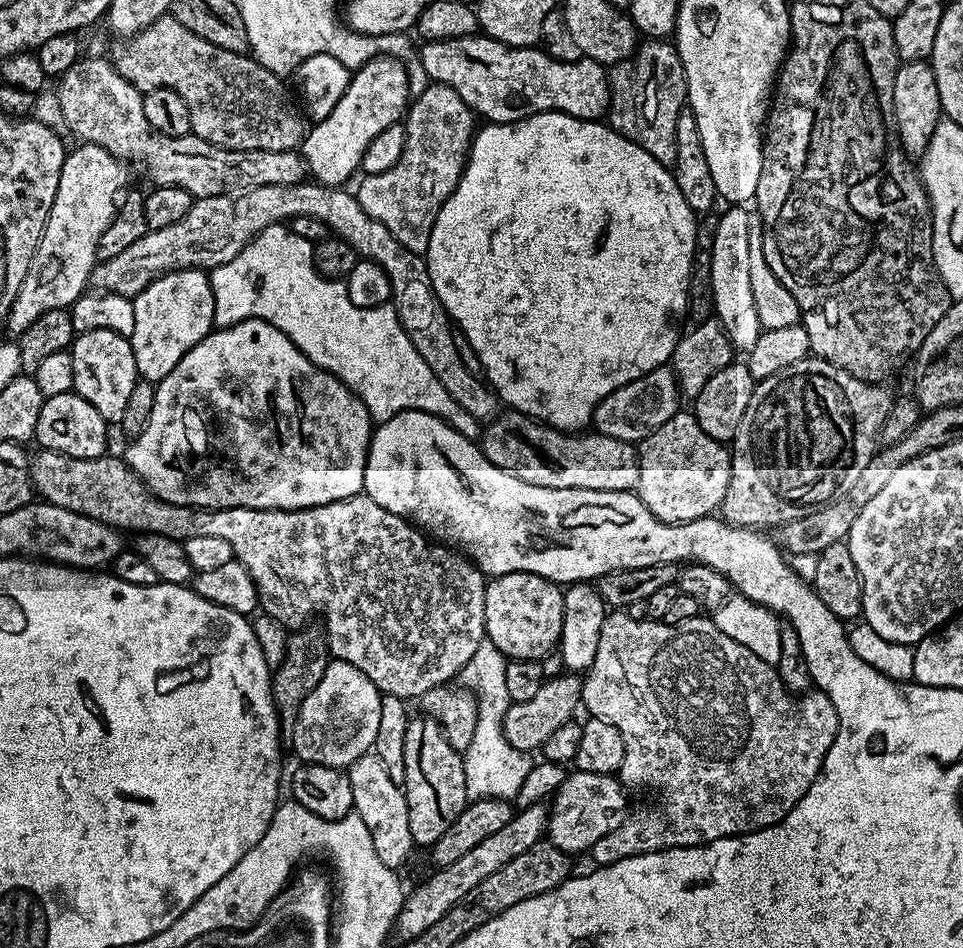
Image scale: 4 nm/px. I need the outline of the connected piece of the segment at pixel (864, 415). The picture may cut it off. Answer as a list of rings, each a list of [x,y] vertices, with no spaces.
[[[815,358],[794,362],[794,366],[786,366],[786,370],[778,370],[778,374],[770,374],[770,378],[759,381],[750,396],[750,406],[746,406],[746,414],[742,414],[742,426],[738,426],[738,434],[730,442],[732,469],[730,470],[730,486],[726,486],[726,498],[722,505],[724,523],[731,524],[734,528],[775,530],[786,522],[794,522],[806,514],[815,512],[818,508],[823,508],[824,505],[836,499],[838,489],[840,492],[850,490],[850,486],[854,486],[854,482],[862,475],[866,462],[870,462],[870,458],[877,452],[880,427],[882,422],[886,422],[886,414],[890,414],[893,393],[890,394],[880,387],[884,386],[854,378],[849,372],[834,366],[830,361]]]

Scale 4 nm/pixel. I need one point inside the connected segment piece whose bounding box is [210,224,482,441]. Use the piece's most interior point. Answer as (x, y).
(273, 279)

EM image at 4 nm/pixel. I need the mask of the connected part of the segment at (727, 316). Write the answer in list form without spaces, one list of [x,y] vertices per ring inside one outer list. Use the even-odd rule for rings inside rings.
[[[728,206],[721,214],[720,221],[716,224],[716,233],[712,236],[712,288],[710,295],[714,305],[715,319],[724,327],[724,332],[728,335],[733,349],[747,350],[758,342],[761,334],[761,326],[758,322],[758,312],[754,310],[754,293],[750,291],[750,230],[748,222],[750,213],[744,206]]]

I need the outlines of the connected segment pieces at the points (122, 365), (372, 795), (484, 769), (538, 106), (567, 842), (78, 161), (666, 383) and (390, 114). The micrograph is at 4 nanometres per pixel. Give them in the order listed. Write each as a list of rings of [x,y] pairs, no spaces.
[[[90,330],[77,335],[70,351],[74,358],[75,392],[86,398],[86,402],[90,402],[90,406],[94,406],[104,420],[120,421],[122,413],[126,411],[130,390],[134,390],[138,379],[131,339],[114,334],[114,330]]]
[[[374,754],[358,758],[358,762],[347,769],[347,774],[354,790],[354,810],[362,818],[362,822],[366,822],[370,838],[374,838],[374,850],[378,853],[378,859],[386,866],[403,869],[408,855],[414,851],[410,834],[410,810],[403,787],[391,780],[390,774],[386,774],[386,766],[382,766],[382,762]]]
[[[485,639],[479,644],[478,649],[474,652],[474,657],[463,667],[460,678],[465,687],[476,692],[478,712],[478,726],[474,729],[474,738],[470,746],[464,753],[464,773],[466,774],[466,790],[472,800],[506,800],[511,801],[522,788],[522,782],[526,779],[526,774],[531,770],[534,763],[531,755],[519,752],[510,742],[506,742],[504,734],[504,718],[506,710],[509,709],[511,700],[507,693],[506,687],[506,670],[507,657],[492,642]]]
[[[483,34],[433,40],[423,47],[419,49],[423,75],[453,88],[485,121],[515,124],[540,112],[565,112],[579,120],[599,121],[608,111],[608,73],[596,60],[555,60],[539,52],[539,47],[510,48]]]
[[[569,771],[550,801],[546,838],[563,852],[587,853],[594,846],[594,842],[598,842],[598,838],[602,838],[614,827],[614,821],[625,811],[624,795],[626,789],[615,775]]]
[[[81,143],[79,147],[65,155],[58,194],[54,194],[42,242],[34,254],[34,262],[30,262],[26,282],[22,282],[22,290],[18,290],[14,306],[10,306],[6,328],[13,334],[24,332],[46,310],[71,309],[73,302],[84,295],[92,268],[98,263],[96,245],[116,219],[116,192],[123,193],[129,187],[130,168],[123,160],[114,158],[97,144]]]
[[[661,366],[650,370],[642,378],[615,388],[606,398],[599,400],[592,411],[590,424],[602,436],[639,442],[654,430],[658,430],[662,422],[670,422],[670,418],[674,418],[674,414],[681,411],[680,400],[682,401],[682,393],[675,372],[671,367]]]
[[[389,55],[375,56],[351,73],[342,98],[338,98],[338,106],[324,120],[315,121],[302,141],[304,166],[315,183],[344,186],[352,175],[357,175],[362,154],[370,142],[391,124],[401,123],[410,103],[408,80],[410,73]]]

